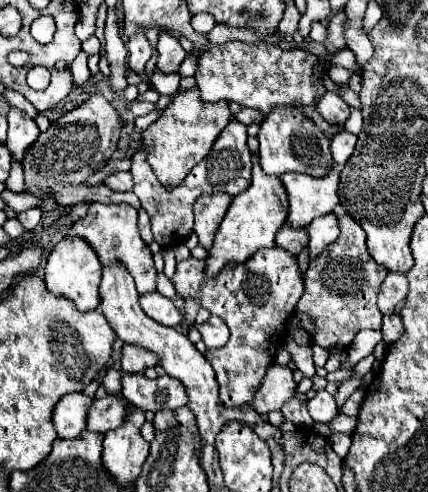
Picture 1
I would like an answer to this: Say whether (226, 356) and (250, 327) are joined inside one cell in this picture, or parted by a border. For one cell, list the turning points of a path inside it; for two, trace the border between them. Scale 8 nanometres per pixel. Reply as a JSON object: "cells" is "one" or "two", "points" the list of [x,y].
{"cells":"one","points":[[234,338]]}

